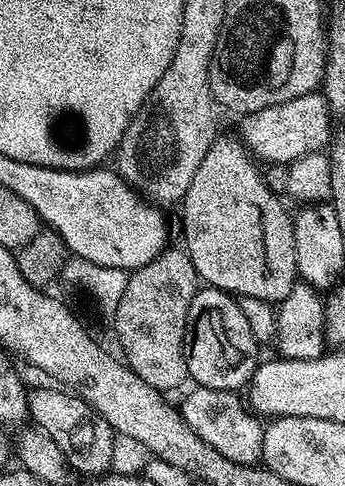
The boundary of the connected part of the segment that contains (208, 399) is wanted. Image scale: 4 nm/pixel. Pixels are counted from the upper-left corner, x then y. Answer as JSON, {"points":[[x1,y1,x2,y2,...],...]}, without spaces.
{"points":[[195,385,193,389,188,391,186,399,180,402,182,419,190,425,192,432,196,432,196,436,200,436,200,440,204,440,208,446,216,448,216,452,220,452,220,456,228,456,228,460,237,462,239,466,255,465,262,457,262,441,266,435,263,419,253,409,247,408,244,402,244,407,242,407,237,393,213,390,200,385]]}

